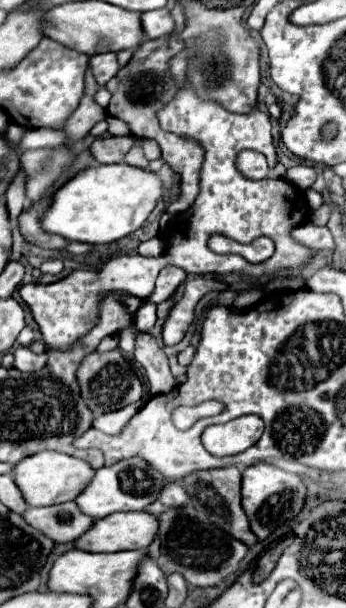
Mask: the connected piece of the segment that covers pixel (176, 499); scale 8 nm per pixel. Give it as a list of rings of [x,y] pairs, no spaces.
[[[168,481],[168,487],[164,487],[164,491],[160,491],[160,503],[164,503],[166,507],[178,507],[184,505],[188,499],[184,487],[178,481]]]

